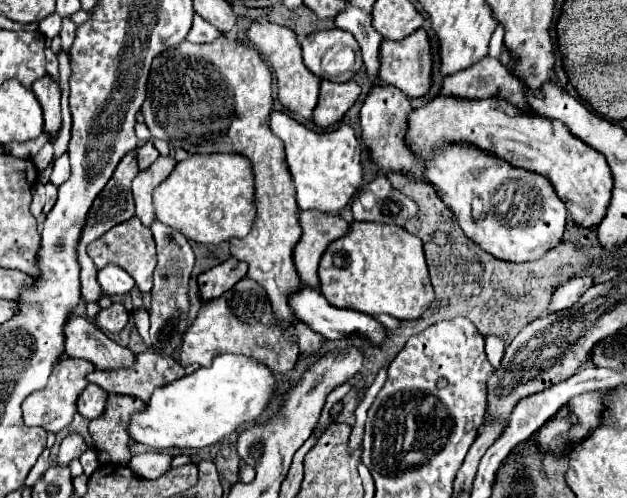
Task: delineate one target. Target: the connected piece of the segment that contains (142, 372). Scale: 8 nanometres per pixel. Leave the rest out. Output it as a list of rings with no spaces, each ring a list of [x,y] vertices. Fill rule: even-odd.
[[[140,353],[136,355],[136,365],[132,369],[120,369],[120,371],[94,371],[88,375],[90,383],[100,385],[108,393],[120,393],[138,397],[144,403],[152,397],[154,389],[168,385],[184,375],[188,375],[192,369],[184,369],[174,361],[172,357],[162,357],[160,353]]]

